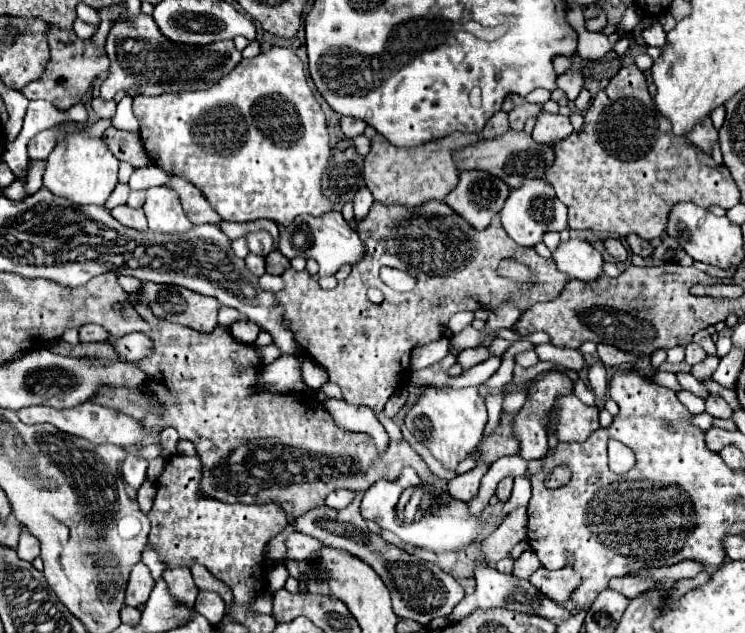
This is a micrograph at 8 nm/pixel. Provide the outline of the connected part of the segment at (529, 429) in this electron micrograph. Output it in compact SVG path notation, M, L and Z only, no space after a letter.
M547 373L543 379L539 379L535 385L529 387L529 399L523 405L523 409L517 413L515 423L513 423L513 431L515 431L520 444L519 455L525 460L543 458L543 455L549 451L546 427L549 423L549 415L551 415L555 397L571 395L571 393L573 393L573 381L561 373Z

